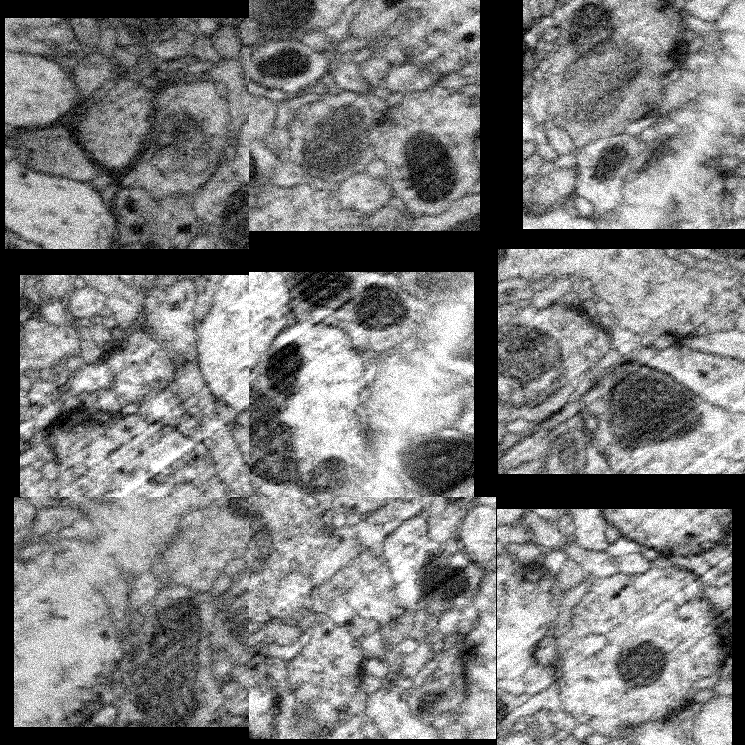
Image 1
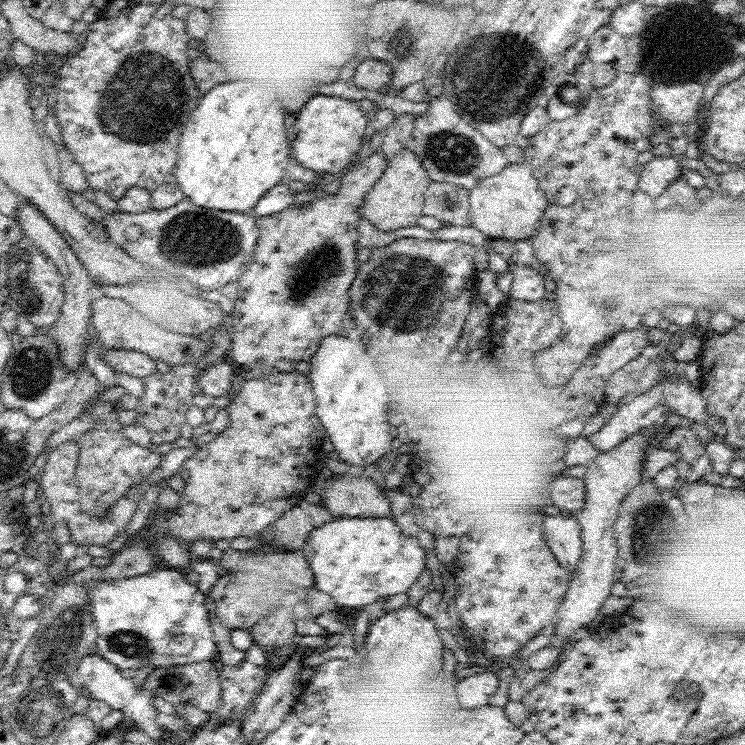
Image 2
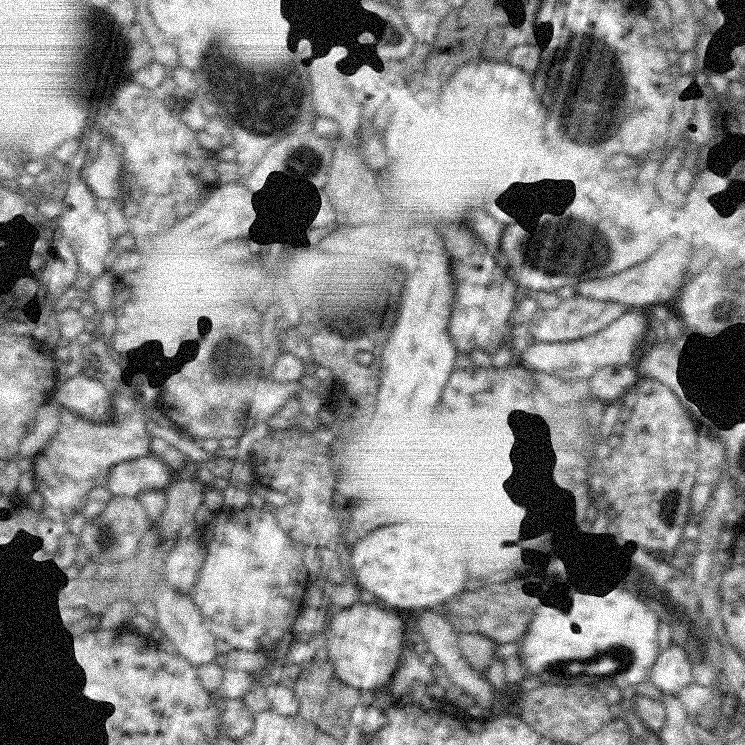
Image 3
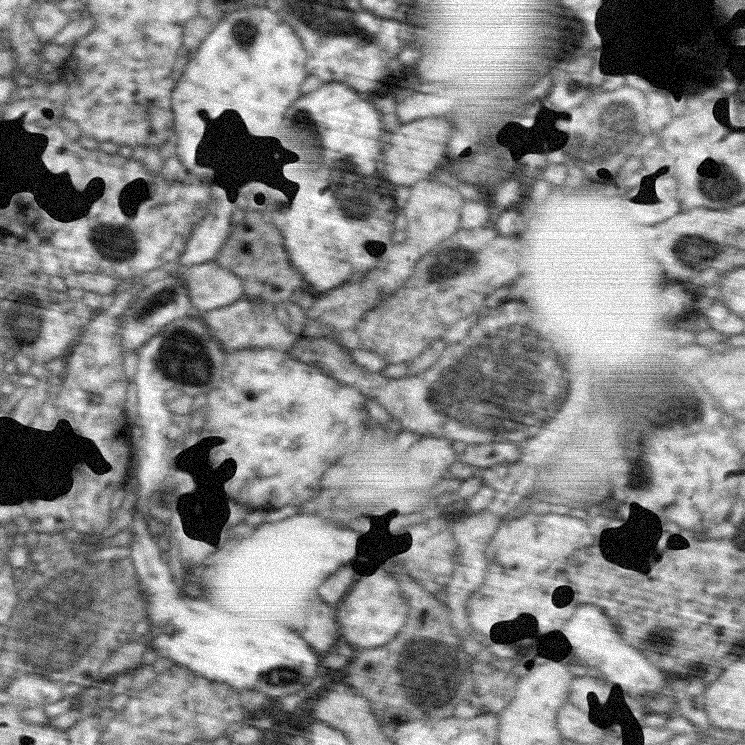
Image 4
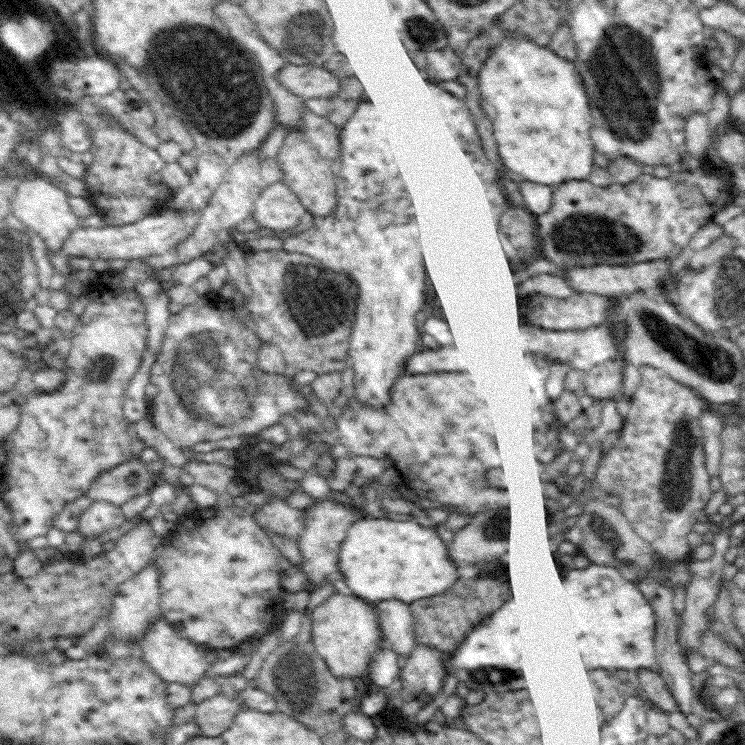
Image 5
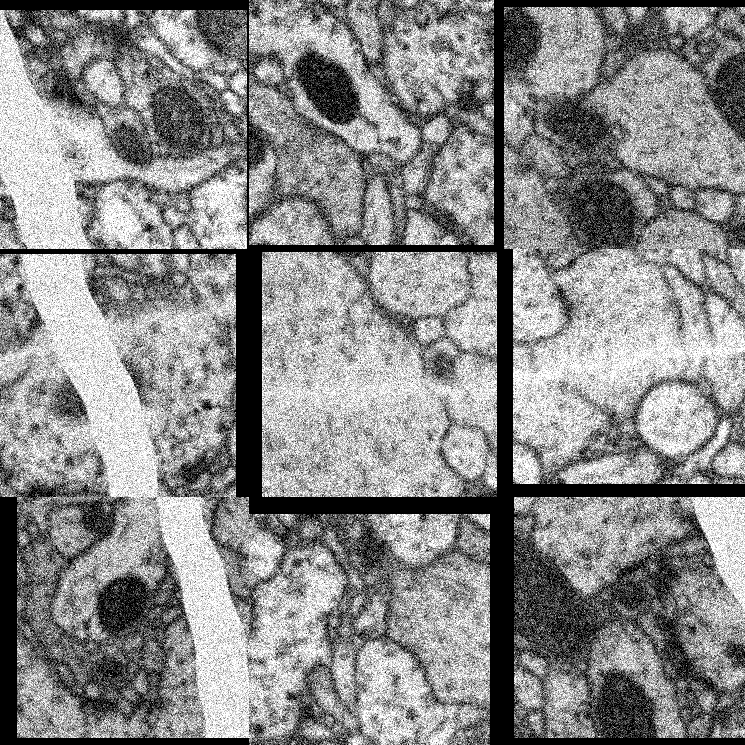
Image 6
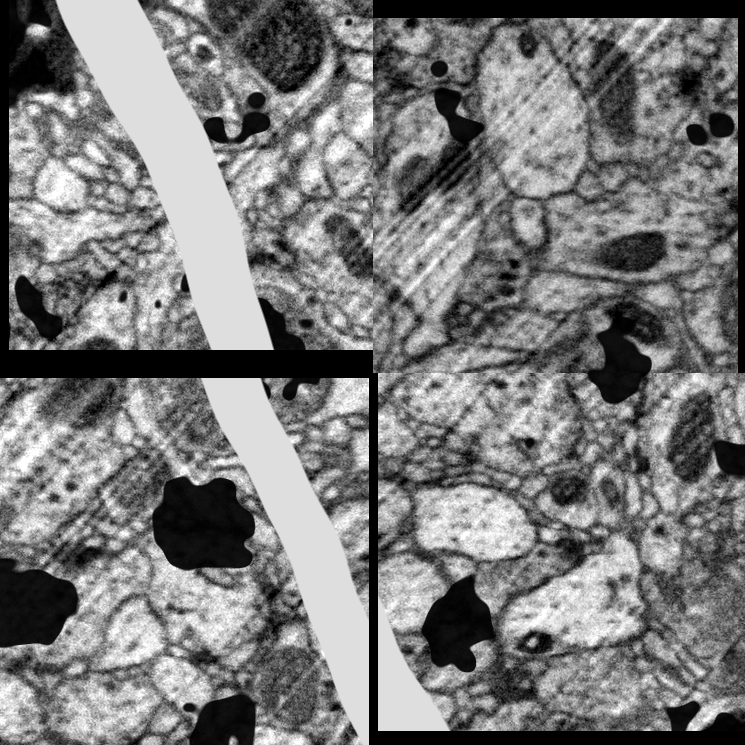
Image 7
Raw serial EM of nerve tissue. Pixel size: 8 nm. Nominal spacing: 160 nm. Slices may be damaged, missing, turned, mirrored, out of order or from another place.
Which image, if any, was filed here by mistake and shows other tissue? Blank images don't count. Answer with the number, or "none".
6

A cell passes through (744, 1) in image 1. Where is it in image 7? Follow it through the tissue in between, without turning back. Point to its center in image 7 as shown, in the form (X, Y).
(487, 524)

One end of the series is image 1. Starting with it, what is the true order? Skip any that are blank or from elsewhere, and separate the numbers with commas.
1, 4, 7, 5, 3, 2

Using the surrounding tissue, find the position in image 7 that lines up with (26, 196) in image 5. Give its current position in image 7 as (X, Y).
(32, 177)

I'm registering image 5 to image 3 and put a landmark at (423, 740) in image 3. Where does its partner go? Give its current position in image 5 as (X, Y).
(389, 741)

